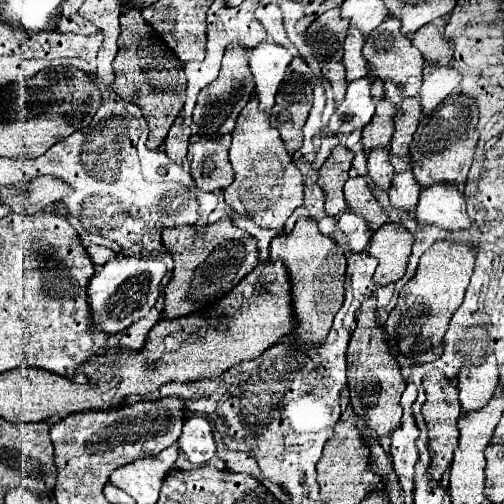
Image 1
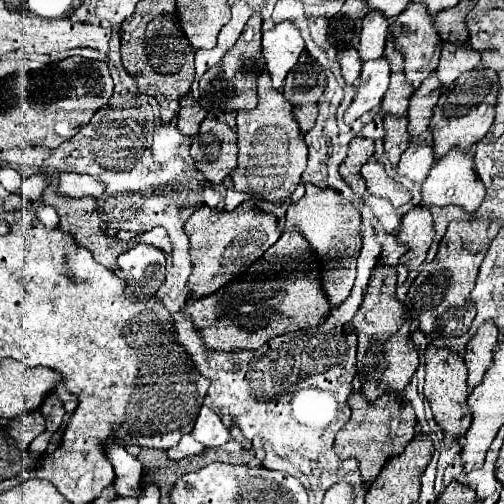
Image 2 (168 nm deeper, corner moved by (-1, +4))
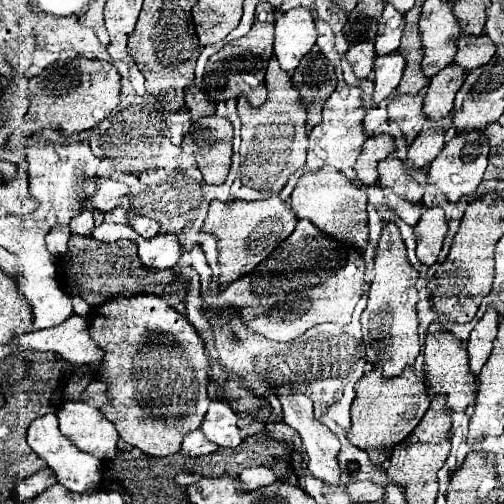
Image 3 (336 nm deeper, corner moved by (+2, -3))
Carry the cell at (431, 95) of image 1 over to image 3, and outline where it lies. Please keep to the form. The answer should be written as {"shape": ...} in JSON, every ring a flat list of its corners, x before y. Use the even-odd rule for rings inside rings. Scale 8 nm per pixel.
{"shape":[[461,35,455,63,459,63,459,67,463,67,465,71,471,71,489,63,495,51,495,43,487,39,487,35]]}

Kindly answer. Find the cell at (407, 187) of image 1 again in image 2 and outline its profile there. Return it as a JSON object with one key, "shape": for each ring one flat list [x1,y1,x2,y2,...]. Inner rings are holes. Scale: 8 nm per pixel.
{"shape":[[414,140,408,144,406,152,400,156,396,172,398,176,412,180,414,184,422,184,428,172,432,170,432,166,434,166,434,156,430,152,430,142]]}

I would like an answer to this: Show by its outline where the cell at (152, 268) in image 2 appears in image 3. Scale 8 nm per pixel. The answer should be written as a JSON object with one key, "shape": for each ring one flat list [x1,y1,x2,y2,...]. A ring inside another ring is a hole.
{"shape":[[165,233,155,239,139,239,139,259,147,269,169,269,183,255,183,245,175,233]]}

